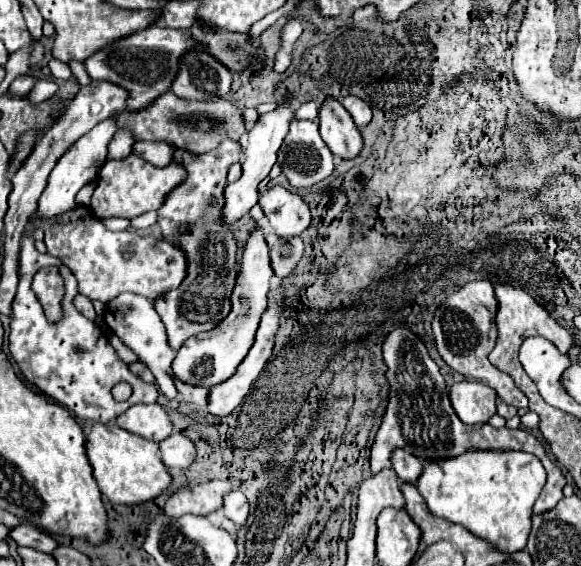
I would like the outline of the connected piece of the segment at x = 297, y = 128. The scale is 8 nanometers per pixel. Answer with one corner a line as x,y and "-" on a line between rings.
292,119
290,123
290,131
278,151
278,165
282,167
284,177
288,179
288,183
294,189
310,189
316,183
328,179
336,167
334,163
334,155
330,153
330,149
326,147
326,143
322,141
320,133
318,133
318,123
316,121
300,121
300,119

